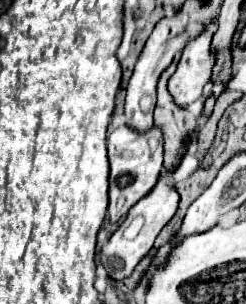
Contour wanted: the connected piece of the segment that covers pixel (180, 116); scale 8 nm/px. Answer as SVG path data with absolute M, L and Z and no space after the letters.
M175 58L165 74L159 76L157 82L157 104L155 104L155 128L163 134L163 148L165 148L165 168L171 170L185 152L183 150L183 140L189 132L197 130L197 118L189 114L187 110L177 110L173 106L173 100L169 98L167 92L167 80L171 78L173 70L177 68L179 58Z

